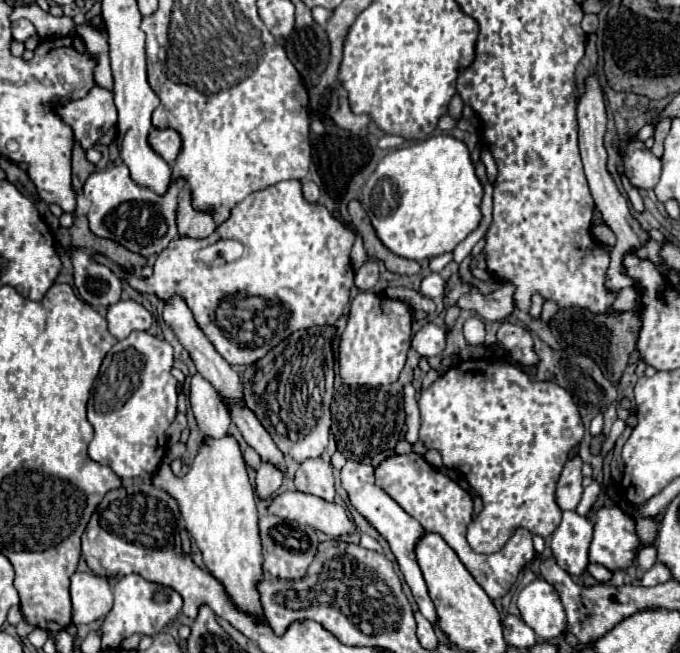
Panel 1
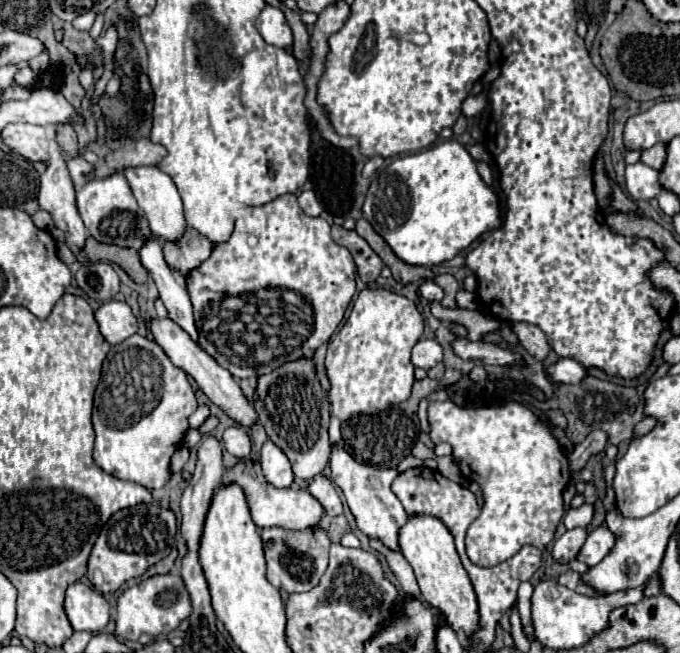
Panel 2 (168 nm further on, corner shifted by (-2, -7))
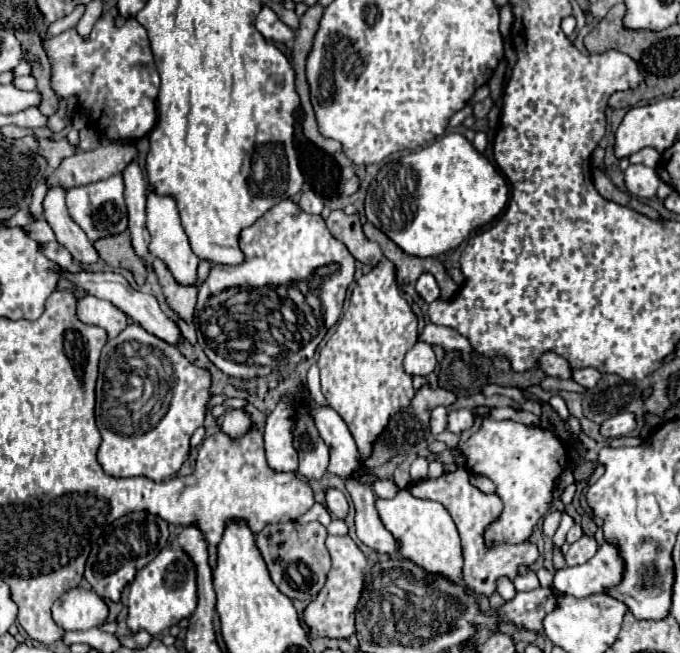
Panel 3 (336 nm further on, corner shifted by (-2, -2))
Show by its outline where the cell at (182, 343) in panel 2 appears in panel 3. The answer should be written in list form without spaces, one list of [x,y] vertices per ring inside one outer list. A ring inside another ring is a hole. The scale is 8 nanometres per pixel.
[[[59,269],[59,275],[63,279],[67,279],[71,285],[83,289],[85,293],[91,293],[91,295],[95,295],[99,299],[111,301],[115,307],[119,307],[125,315],[129,315],[133,321],[137,321],[151,335],[155,335],[155,337],[159,337],[159,339],[163,339],[167,343],[173,343],[173,345],[179,341],[179,327],[171,319],[167,319],[167,315],[161,311],[157,299],[153,295],[147,295],[147,293],[141,293],[141,291],[133,289],[123,275],[113,273],[113,271],[87,271],[87,269],[81,269],[79,273]]]

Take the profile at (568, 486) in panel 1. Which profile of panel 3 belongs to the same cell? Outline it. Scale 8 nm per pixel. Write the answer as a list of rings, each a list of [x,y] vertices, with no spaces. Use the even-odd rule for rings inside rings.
[[[621,413],[621,415],[615,415],[615,417],[607,419],[601,425],[601,435],[605,435],[605,437],[623,437],[623,435],[629,435],[635,427],[637,427],[635,415],[633,413]]]

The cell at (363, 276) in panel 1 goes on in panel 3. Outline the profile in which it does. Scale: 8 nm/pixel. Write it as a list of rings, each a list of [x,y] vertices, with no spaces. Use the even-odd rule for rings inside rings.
[[[341,209],[331,211],[327,217],[327,229],[335,239],[347,245],[349,253],[359,259],[363,265],[377,265],[383,259],[383,253],[377,243],[369,241],[363,233],[359,215],[345,215]]]

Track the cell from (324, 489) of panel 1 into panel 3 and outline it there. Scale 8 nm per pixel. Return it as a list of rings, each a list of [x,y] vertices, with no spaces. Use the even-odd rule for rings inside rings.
[[[327,489],[327,509],[331,515],[345,519],[349,513],[349,503],[339,489]]]

